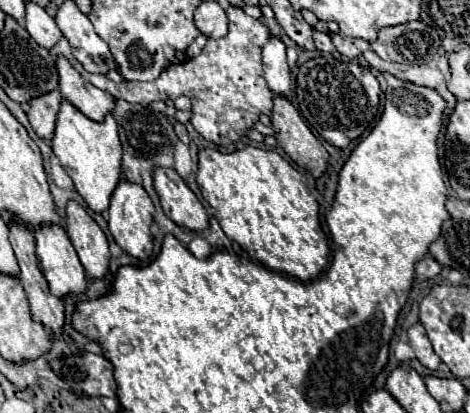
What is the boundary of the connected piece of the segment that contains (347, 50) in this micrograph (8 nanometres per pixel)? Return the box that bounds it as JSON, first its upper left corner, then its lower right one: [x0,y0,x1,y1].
[331,34,361,58]

